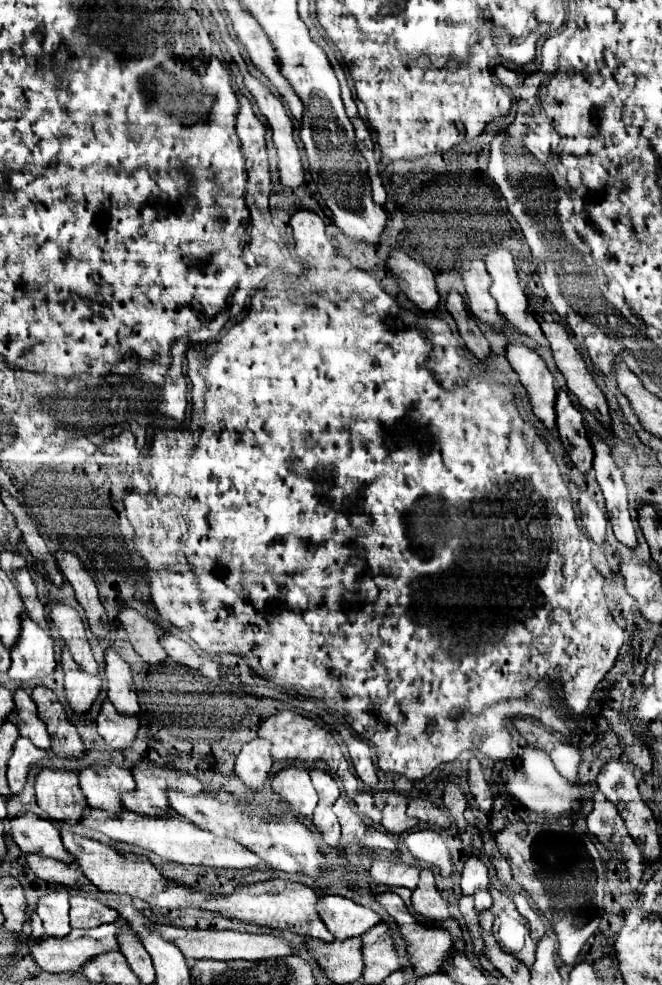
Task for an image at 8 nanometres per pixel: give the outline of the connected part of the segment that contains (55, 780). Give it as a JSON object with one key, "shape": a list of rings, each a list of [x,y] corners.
{"shape":[[[41,768],[35,776],[35,792],[37,804],[45,810],[45,816],[53,820],[77,822],[87,806],[77,774],[71,770]]]}

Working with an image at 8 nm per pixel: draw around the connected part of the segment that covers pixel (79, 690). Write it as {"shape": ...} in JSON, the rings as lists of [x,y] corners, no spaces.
{"shape":[[[69,648],[61,652],[61,666],[65,672],[67,702],[77,714],[85,714],[101,690],[101,678],[99,674],[85,672],[69,654]]]}

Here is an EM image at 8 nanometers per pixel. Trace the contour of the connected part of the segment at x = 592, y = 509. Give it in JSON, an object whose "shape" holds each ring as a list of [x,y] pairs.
{"shape":[[[581,492],[579,510],[581,510],[581,522],[583,522],[585,530],[587,530],[587,534],[591,536],[591,540],[595,544],[601,546],[605,542],[607,518],[605,518],[603,510],[597,506],[597,502],[593,500],[593,496],[589,492]]]}

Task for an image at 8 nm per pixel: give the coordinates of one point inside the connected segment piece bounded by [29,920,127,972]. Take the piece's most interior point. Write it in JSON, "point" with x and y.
{"point":[68,954]}

